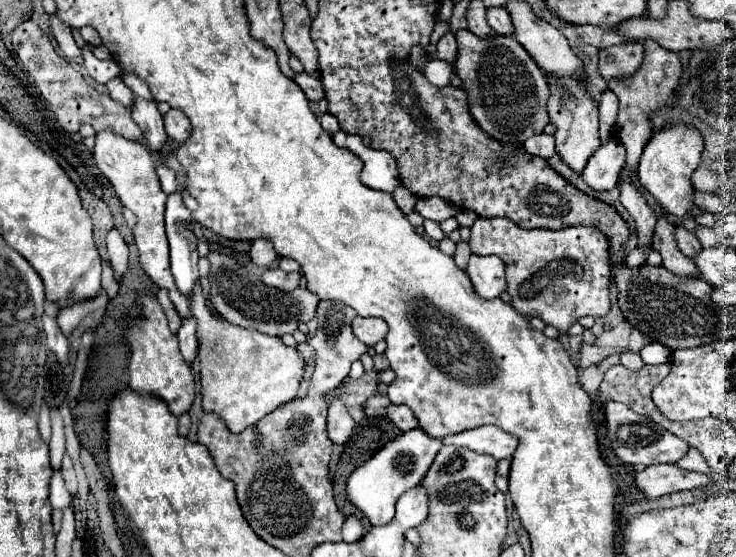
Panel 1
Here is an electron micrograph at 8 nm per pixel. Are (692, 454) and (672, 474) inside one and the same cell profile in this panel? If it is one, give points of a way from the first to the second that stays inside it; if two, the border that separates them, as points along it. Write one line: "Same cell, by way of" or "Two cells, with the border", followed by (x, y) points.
Two cells, with the border (677, 464), (679, 465), (679, 467), (681, 467), (681, 469), (686, 469), (687, 471), (704, 473), (705, 475), (710, 476), (713, 475)

